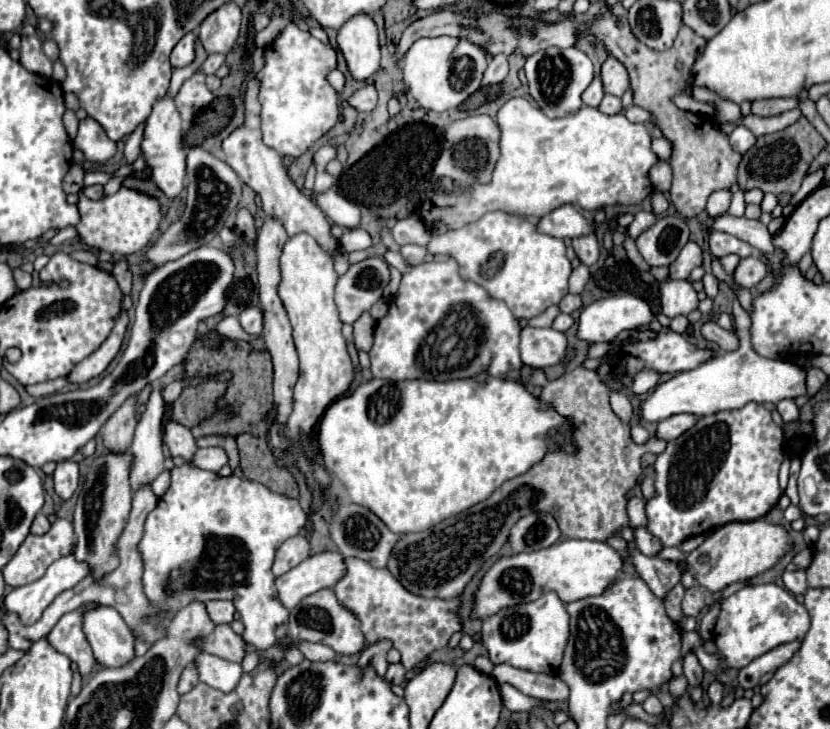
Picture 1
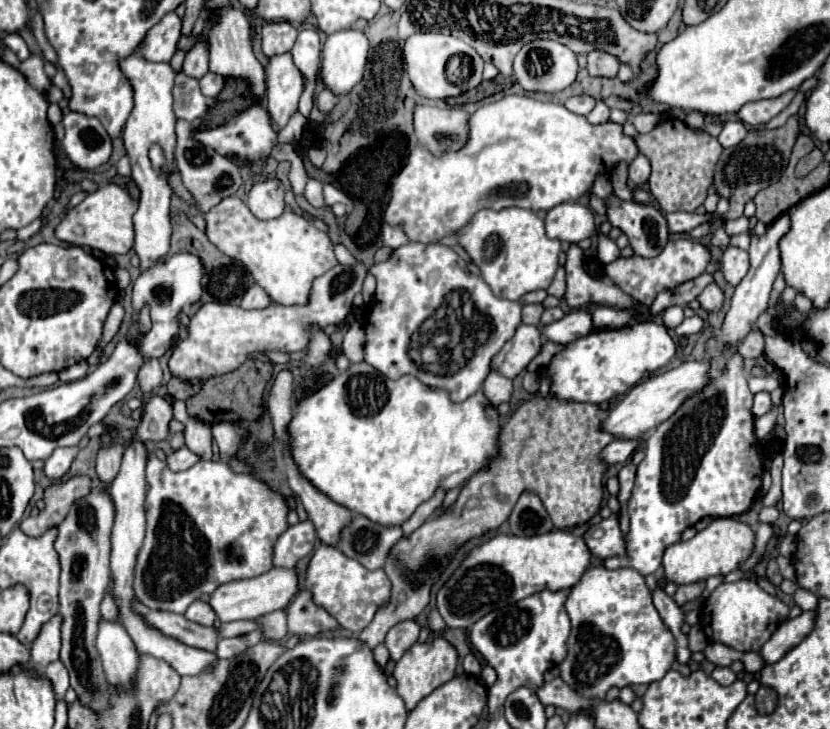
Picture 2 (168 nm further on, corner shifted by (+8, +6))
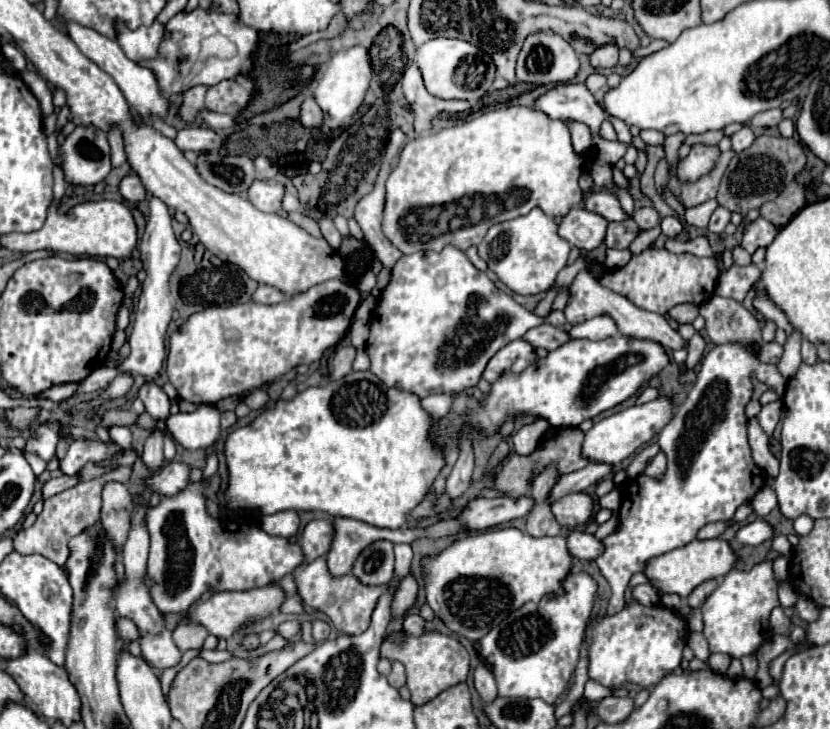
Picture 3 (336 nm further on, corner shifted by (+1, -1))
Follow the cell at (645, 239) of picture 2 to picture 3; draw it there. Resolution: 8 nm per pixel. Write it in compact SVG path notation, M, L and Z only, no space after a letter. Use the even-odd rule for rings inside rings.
M592 191L586 197L586 209L602 215L606 221L626 221L630 215L620 207L618 199L608 191Z

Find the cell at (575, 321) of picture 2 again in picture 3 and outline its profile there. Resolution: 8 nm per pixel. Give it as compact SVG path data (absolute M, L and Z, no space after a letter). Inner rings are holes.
M542 323L542 325L534 327L534 329L530 329L524 335L524 339L528 343L532 343L534 347L544 347L548 351L554 351L560 345L564 345L566 341L570 341L570 335L568 335L568 331L564 331L560 327L554 327L550 323Z

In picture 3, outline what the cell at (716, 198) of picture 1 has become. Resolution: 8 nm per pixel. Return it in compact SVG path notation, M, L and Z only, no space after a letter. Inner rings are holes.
M716 207L716 211L714 211L712 217L710 217L708 229L710 229L712 233L720 235L720 233L724 233L724 227L726 227L728 221L730 221L730 211L728 211L728 209L722 209L722 207Z

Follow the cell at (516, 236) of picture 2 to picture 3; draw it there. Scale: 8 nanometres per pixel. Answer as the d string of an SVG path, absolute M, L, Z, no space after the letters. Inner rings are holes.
M532 209L528 215L492 225L484 241L478 245L478 255L512 293L544 293L554 285L556 275L566 265L570 253L570 243L560 239L556 229L558 225L548 215L544 215L542 209Z

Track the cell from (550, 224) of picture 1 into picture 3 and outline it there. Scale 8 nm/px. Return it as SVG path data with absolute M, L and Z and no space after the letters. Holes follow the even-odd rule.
M574 207L568 215L562 217L562 223L558 225L558 235L578 249L592 251L604 241L606 225L608 221L604 217L582 207Z

